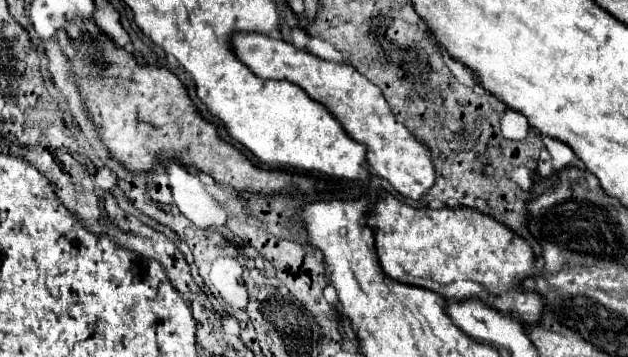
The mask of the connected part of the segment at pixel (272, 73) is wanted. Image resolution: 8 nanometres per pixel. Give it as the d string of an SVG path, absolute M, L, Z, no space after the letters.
M238 33L232 39L232 47L234 53L238 53L238 59L244 61L262 79L286 79L302 87L314 101L326 105L334 113L334 117L344 125L350 137L366 145L366 157L372 171L378 177L390 181L390 185L402 197L418 201L434 185L436 171L432 165L430 149L422 141L418 141L406 129L406 125L396 121L382 91L364 75L360 75L354 67L322 61L316 55L296 49L294 45L272 35Z

